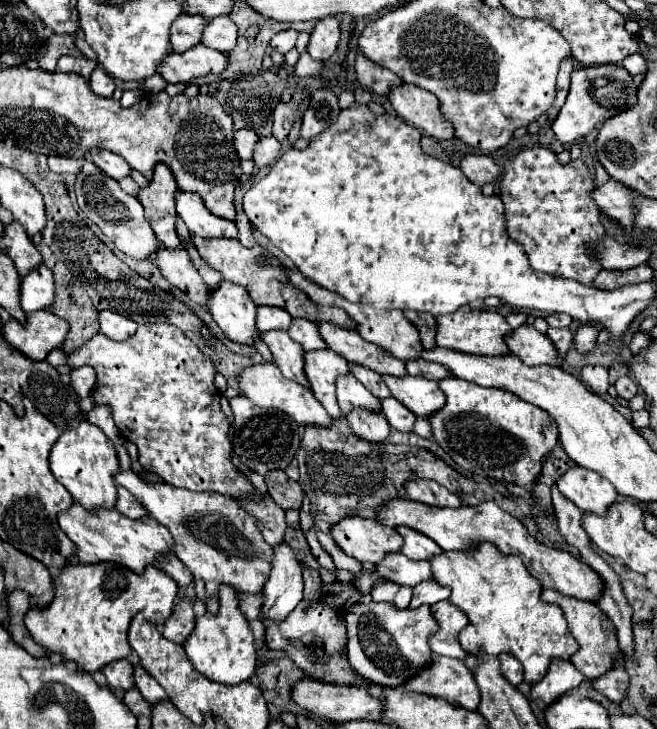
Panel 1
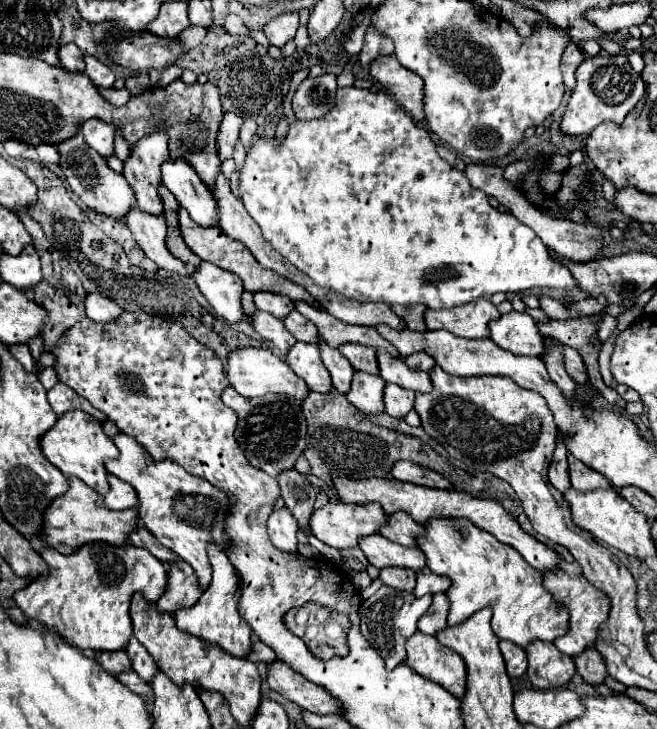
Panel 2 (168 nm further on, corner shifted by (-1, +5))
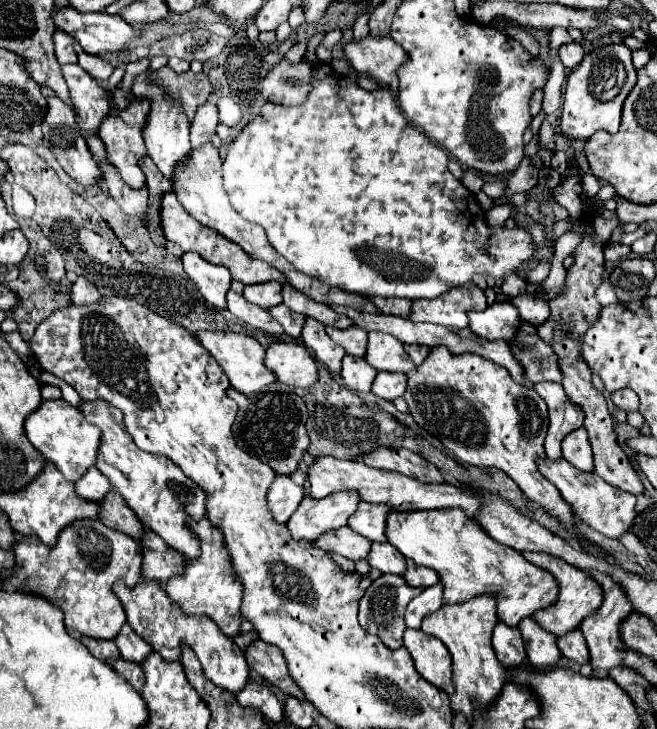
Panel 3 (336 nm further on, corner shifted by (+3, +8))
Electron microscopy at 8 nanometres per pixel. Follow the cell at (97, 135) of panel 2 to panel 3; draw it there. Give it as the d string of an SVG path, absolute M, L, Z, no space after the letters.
M64 64L60 68L70 88L82 132L98 132L100 122L110 110L110 94L98 86L98 82L88 76L78 64Z

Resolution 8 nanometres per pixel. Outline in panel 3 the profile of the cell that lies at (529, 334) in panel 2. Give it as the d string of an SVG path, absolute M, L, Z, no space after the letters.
M494 302L482 312L470 312L468 320L468 328L486 340L512 340L518 328L518 310L510 302Z

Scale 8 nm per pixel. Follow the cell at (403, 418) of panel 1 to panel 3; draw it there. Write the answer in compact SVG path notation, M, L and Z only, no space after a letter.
M378 372L372 392L384 400L394 400L406 390L406 376L402 372Z

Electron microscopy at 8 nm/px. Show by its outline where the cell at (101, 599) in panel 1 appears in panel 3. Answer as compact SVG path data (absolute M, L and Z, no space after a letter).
M76 520L60 532L52 548L36 540L36 536L18 536L14 556L16 564L6 578L8 588L40 594L60 606L66 616L66 628L74 634L110 640L120 632L126 614L112 592L112 584L124 580L134 588L140 582L142 546L138 540L104 526L100 520Z

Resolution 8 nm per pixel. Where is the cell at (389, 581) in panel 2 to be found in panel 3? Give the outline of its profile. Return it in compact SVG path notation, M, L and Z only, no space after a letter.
M388 542L372 544L372 552L368 554L368 564L380 570L382 574L404 574L406 568L404 556L400 556L400 552L396 552L396 548L392 548L392 544Z

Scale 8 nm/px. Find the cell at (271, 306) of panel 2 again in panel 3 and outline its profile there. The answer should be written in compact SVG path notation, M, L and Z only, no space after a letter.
M276 280L264 282L264 284L250 284L250 286L244 286L244 298L248 302L258 304L268 310L268 308L278 306L282 302L280 290L282 290L282 284Z

